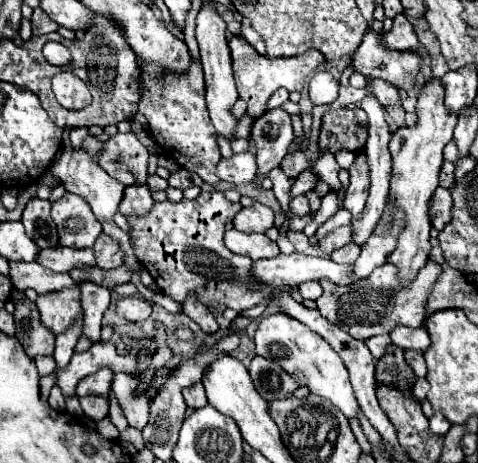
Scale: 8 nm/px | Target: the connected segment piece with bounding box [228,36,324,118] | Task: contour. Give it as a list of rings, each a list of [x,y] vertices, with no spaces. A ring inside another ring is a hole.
[[[232,36],[228,46],[232,52],[232,66],[234,66],[234,80],[236,80],[238,94],[248,102],[248,114],[254,118],[264,114],[266,102],[276,88],[284,86],[288,90],[298,90],[300,86],[298,74],[302,74],[302,86],[304,86],[306,76],[314,72],[320,64],[324,64],[324,56],[318,50],[306,50],[302,56],[292,56],[292,58],[266,58],[266,56],[260,56],[242,36],[240,38]]]

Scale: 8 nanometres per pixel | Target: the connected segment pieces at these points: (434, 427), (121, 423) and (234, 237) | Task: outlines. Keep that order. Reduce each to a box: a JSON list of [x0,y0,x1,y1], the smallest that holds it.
[[430,414,450,434],[110,390,128,432],[224,228,280,260]]

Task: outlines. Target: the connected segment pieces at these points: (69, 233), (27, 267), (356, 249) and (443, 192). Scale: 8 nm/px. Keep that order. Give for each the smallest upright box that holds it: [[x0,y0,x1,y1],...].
[[52,192,102,248],[10,262,76,294],[330,242,360,264],[432,188,452,230]]

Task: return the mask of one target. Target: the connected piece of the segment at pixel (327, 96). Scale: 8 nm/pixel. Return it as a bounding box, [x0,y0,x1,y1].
[308,70,338,104]

